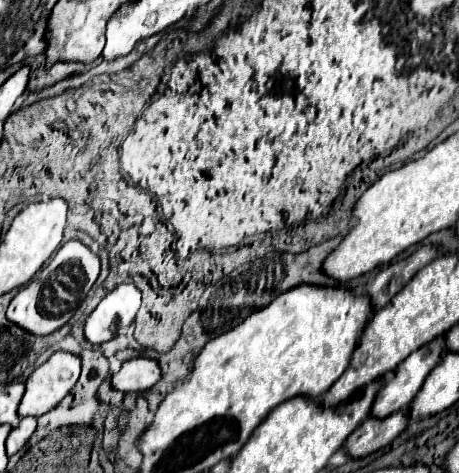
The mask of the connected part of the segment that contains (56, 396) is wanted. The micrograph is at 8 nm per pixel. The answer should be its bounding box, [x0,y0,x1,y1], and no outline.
[18,352,80,416]

